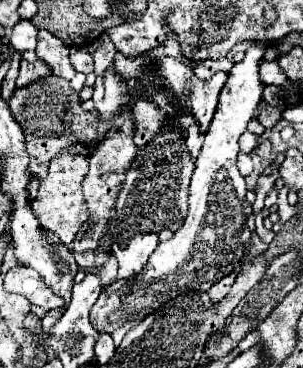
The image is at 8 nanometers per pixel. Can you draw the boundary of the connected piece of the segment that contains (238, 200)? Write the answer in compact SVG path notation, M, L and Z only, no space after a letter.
M253 44L245 52L243 62L235 64L229 72L219 96L217 112L195 160L195 174L191 176L189 188L189 214L183 226L171 240L157 244L155 252L149 256L149 262L143 266L143 272L131 280L115 280L103 288L95 306L91 308L91 324L97 332L113 334L125 322L143 320L161 304L183 292L209 290L217 280L231 274L239 266L245 252L245 242L251 236L247 228L251 204L245 198L245 178L235 166L239 154L237 140L245 132L261 100L263 84L259 80L257 62L263 58L265 48L267 44Z

